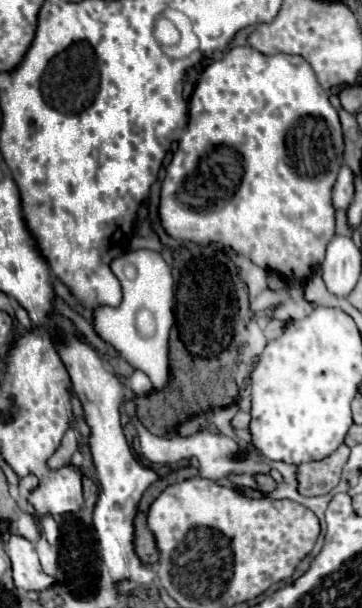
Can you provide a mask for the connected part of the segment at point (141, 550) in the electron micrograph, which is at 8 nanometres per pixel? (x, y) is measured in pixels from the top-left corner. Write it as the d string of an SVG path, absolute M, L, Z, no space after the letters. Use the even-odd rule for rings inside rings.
M139 512L133 520L135 526L135 552L141 558L141 562L145 562L147 566L157 564L157 546L155 546L155 538L153 534L147 530L147 522L145 522L145 512Z

